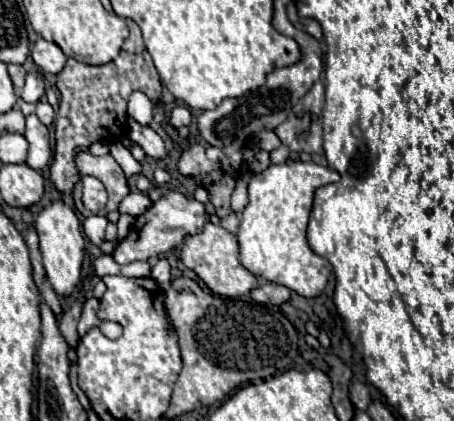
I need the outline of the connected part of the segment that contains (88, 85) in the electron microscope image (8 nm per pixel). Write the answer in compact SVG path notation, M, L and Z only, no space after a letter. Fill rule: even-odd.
M120 51L120 57L106 65L86 65L76 59L68 59L66 67L58 73L56 87L60 91L60 109L56 117L56 153L50 165L50 177L52 183L60 183L54 185L60 193L72 191L70 171L76 151L84 151L92 143L120 143L128 137L130 129L126 107L134 91L142 91L156 107L162 105L162 83L148 51L142 51L140 55ZM54 171L56 175L60 175L60 179L54 179Z

